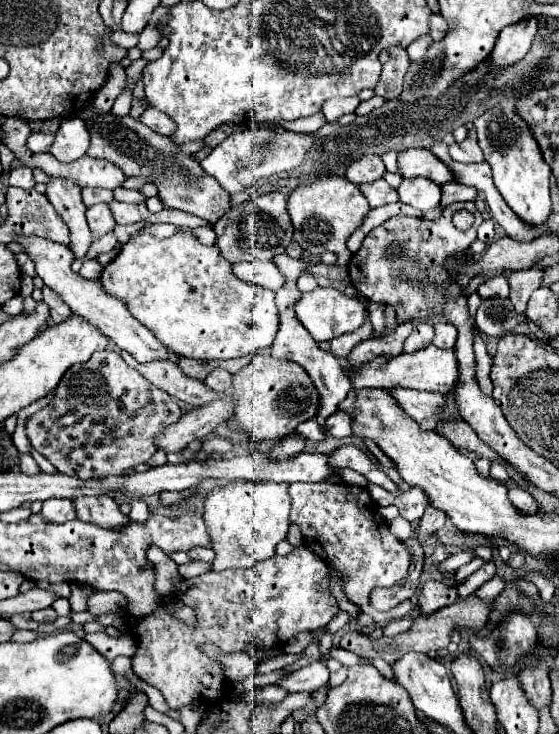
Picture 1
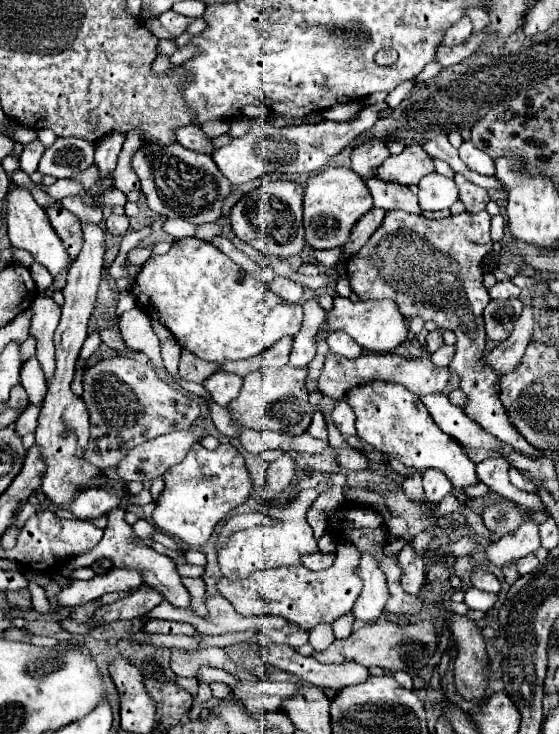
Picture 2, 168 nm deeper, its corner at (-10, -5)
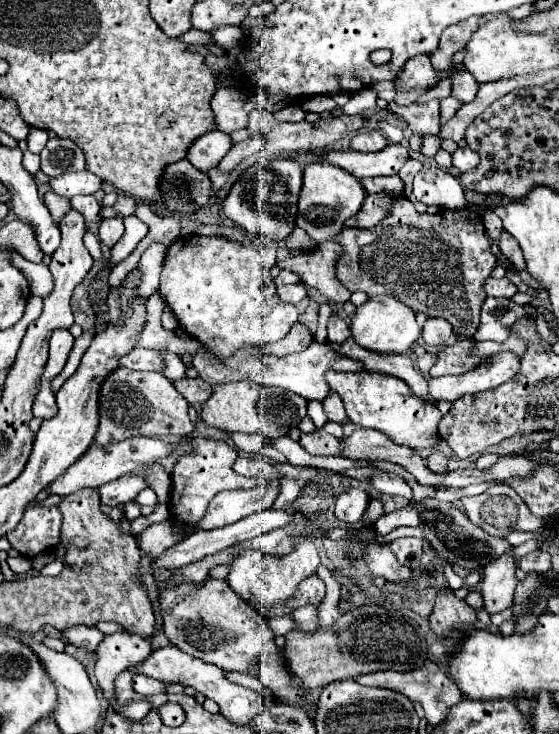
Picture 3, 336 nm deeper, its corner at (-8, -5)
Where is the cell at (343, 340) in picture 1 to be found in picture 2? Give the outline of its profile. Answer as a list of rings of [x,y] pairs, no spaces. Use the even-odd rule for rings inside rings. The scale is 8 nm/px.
[[[334,332],[330,338],[328,338],[328,346],[332,352],[344,356],[344,358],[356,358],[362,354],[362,348],[344,332]]]

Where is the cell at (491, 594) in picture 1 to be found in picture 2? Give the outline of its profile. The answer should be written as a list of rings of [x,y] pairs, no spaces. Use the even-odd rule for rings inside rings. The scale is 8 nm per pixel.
[[[470,588],[466,592],[466,606],[468,608],[474,608],[474,610],[482,610],[482,612],[488,612],[494,608],[498,596],[496,594],[490,594],[490,592],[482,592],[482,590],[476,590],[476,588]]]

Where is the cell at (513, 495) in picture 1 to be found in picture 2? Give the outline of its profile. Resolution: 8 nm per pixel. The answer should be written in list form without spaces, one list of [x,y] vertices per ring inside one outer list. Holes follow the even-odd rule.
[[[524,516],[524,522],[518,530],[502,536],[500,540],[492,542],[486,550],[488,560],[496,566],[510,564],[514,560],[520,560],[522,556],[534,552],[540,546],[540,534],[538,534],[538,524],[534,522],[532,516]]]

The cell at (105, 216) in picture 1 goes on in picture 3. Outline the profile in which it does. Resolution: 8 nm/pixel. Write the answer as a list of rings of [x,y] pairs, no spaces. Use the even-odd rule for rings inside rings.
[[[108,218],[108,220],[102,220],[100,222],[100,230],[98,230],[98,240],[112,248],[124,234],[124,224],[120,218]]]

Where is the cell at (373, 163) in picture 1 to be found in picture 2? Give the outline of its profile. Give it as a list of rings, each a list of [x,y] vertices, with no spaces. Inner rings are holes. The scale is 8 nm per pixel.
[[[374,140],[374,142],[366,142],[366,144],[360,144],[354,152],[352,152],[352,170],[368,180],[368,178],[374,178],[376,176],[376,168],[390,156],[388,148]]]

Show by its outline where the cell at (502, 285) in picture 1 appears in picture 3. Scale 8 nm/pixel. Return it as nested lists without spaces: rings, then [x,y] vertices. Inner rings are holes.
[[[486,278],[484,290],[488,296],[494,298],[512,298],[516,294],[516,286],[508,278]]]

